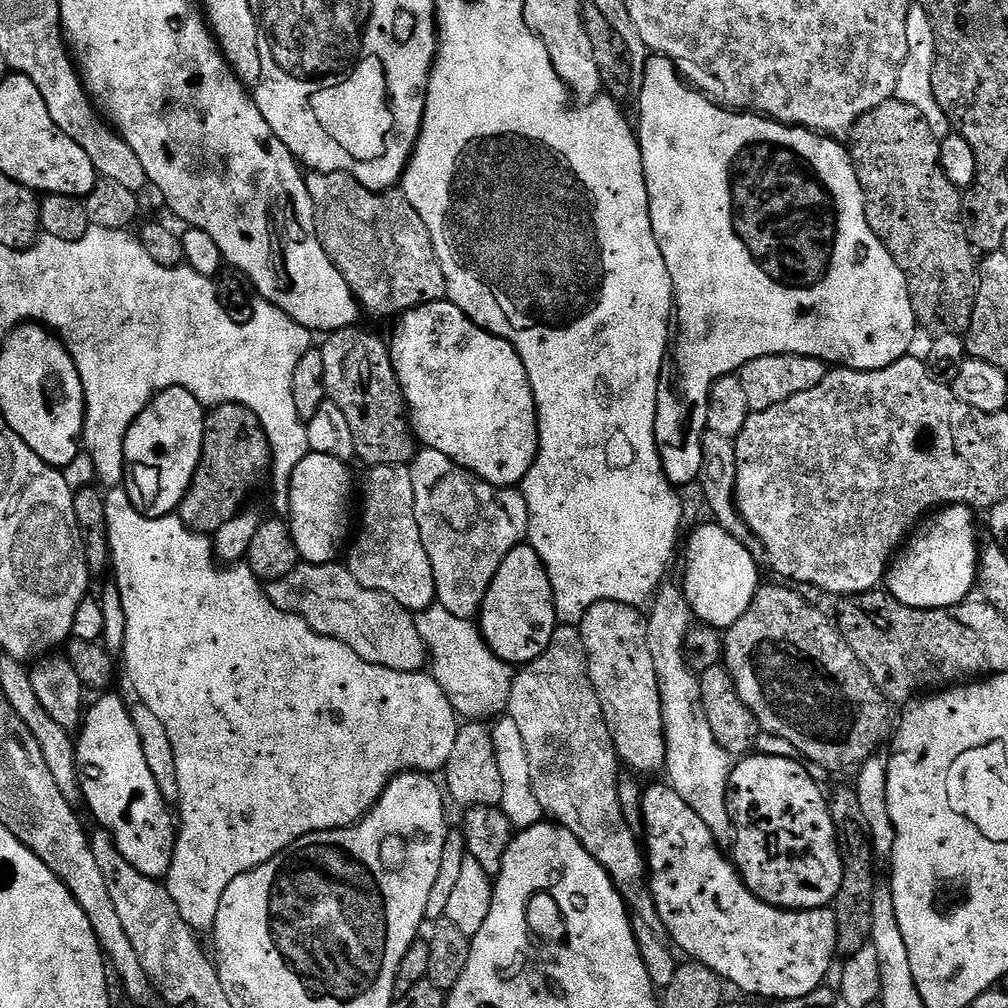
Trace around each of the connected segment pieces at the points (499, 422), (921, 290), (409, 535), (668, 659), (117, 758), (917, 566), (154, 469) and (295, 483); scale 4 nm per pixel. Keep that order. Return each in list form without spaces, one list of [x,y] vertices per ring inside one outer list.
[[[447,298],[412,308],[403,313],[395,324],[392,340],[390,336],[392,365],[404,391],[404,401],[408,404],[410,423],[417,441],[425,448],[438,450],[438,454],[446,454],[446,458],[494,486],[510,488],[523,485],[540,439],[530,378],[515,346],[477,326]]]
[[[893,98],[862,114],[862,118],[858,118],[852,128],[851,140],[852,164],[856,167],[864,191],[870,230],[874,230],[876,237],[884,243],[886,250],[892,255],[894,262],[898,262],[908,279],[917,321],[933,334],[945,332],[959,336],[967,333],[972,325],[976,305],[978,256],[968,243],[961,189],[954,187],[942,170],[941,137],[930,130],[930,122],[926,122],[922,110]]]
[[[373,464],[367,471],[364,521],[347,549],[346,566],[362,586],[386,594],[406,611],[419,614],[433,607],[437,599],[434,566],[430,566],[430,554],[422,546],[422,534],[418,534],[418,518],[414,514],[412,469],[406,464]]]
[[[671,582],[660,585],[646,619],[650,655],[654,657],[654,670],[658,674],[658,690],[662,698],[662,722],[666,738],[667,783],[706,822],[714,834],[716,844],[725,850],[736,847],[736,823],[728,809],[728,779],[734,764],[726,750],[718,746],[706,722],[706,710],[702,710],[700,677],[688,667],[684,657],[686,630],[694,622],[692,608],[688,604],[685,589]]]
[[[104,694],[96,705],[89,707],[84,713],[82,727],[78,732],[76,745],[76,766],[80,770],[80,792],[82,800],[88,803],[92,816],[99,827],[109,832],[116,848],[138,870],[138,874],[146,874],[151,880],[163,881],[168,875],[178,835],[174,816],[168,813],[169,801],[162,798],[158,785],[154,782],[154,774],[150,774],[150,766],[146,766],[146,754],[142,750],[142,742],[138,738],[138,730],[132,721],[129,705],[124,705],[120,696]]]
[[[950,504],[921,520],[888,565],[888,595],[915,608],[949,608],[969,599],[982,564],[982,548],[976,545],[976,516],[967,504]]]
[[[185,388],[158,392],[146,410],[138,414],[126,434],[123,483],[138,514],[153,520],[171,516],[179,509],[202,458],[205,415],[204,405]]]
[[[309,452],[302,462],[298,462],[298,470],[290,478],[290,506],[286,509],[288,528],[294,538],[294,546],[298,546],[301,561],[306,564],[331,564],[336,556],[345,551],[350,540],[348,527],[352,524],[352,472],[347,463],[338,458],[330,458],[326,454]]]

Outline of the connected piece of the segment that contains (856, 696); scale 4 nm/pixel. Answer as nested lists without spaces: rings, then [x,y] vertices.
[[[765,583],[758,589],[746,614],[723,633],[722,663],[734,678],[738,698],[746,702],[763,731],[786,738],[808,764],[822,766],[829,774],[856,774],[869,758],[881,751],[883,744],[885,747],[894,728],[893,709],[877,690],[866,666],[858,662],[858,654],[850,650],[839,627],[829,617],[828,621],[806,597],[799,596],[795,587],[775,583]]]

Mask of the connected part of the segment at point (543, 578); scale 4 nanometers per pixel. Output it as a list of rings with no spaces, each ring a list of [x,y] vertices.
[[[519,544],[502,562],[480,608],[478,627],[490,650],[513,666],[528,664],[550,646],[558,627],[554,590],[542,558],[538,558],[531,544]]]

